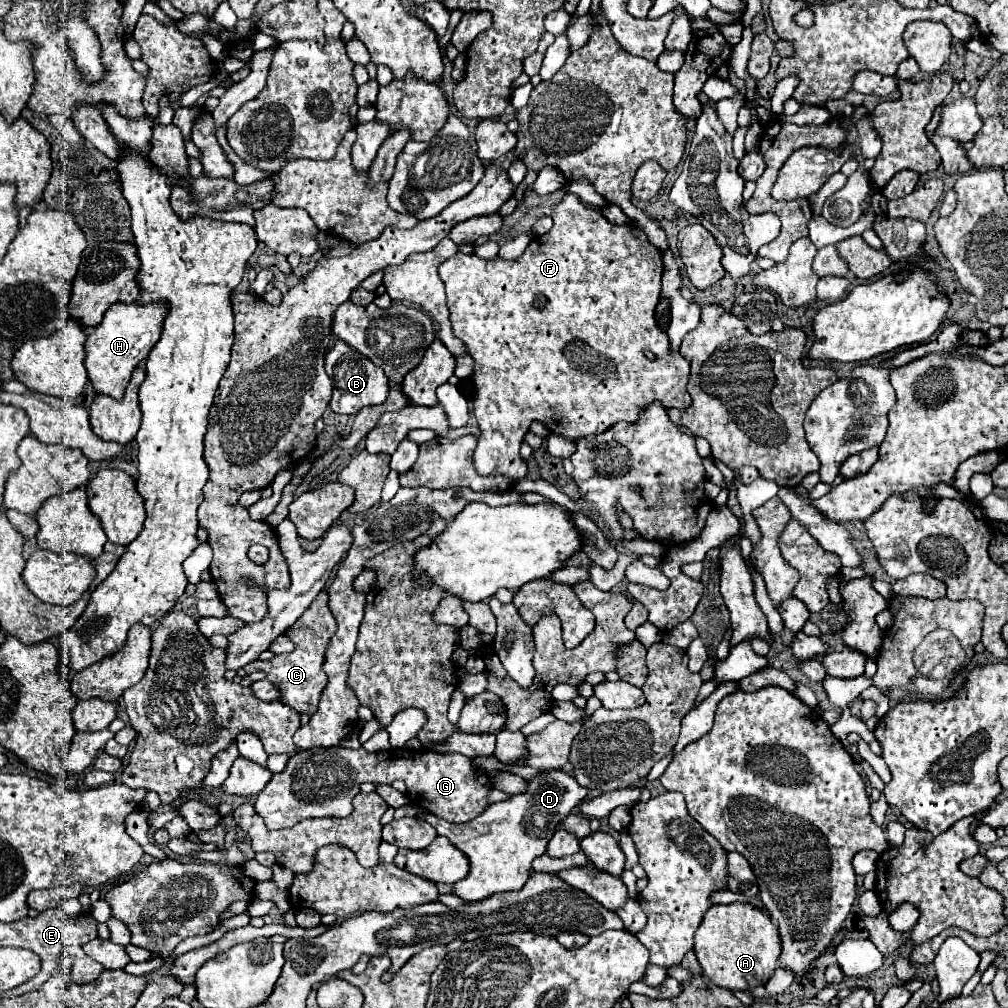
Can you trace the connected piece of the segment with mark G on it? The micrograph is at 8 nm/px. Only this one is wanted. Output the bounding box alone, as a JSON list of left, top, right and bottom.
[255,746,491,830]

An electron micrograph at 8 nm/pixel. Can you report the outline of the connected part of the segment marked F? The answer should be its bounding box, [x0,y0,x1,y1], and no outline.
[439,192,691,480]

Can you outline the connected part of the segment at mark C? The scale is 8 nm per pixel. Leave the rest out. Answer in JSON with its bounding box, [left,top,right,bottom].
[245,590,337,716]

